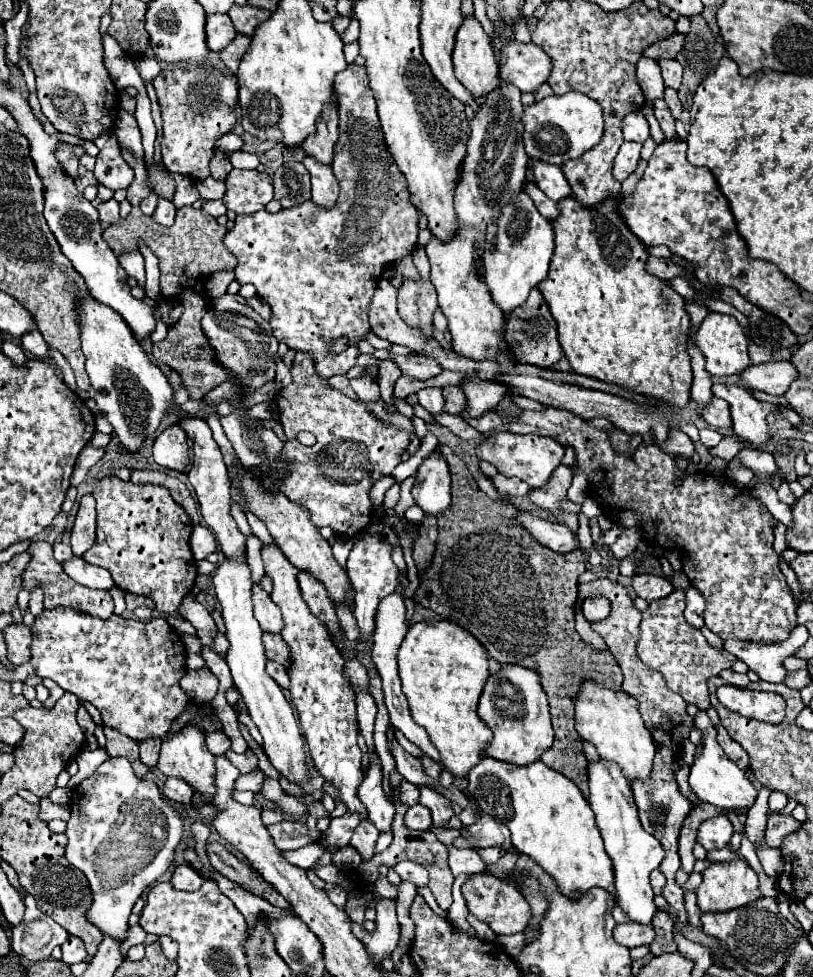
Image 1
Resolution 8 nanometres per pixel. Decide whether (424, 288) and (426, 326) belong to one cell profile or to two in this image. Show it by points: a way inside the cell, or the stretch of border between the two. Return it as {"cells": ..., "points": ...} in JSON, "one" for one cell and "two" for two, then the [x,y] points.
{"cells":"one","points":[[422,307]]}

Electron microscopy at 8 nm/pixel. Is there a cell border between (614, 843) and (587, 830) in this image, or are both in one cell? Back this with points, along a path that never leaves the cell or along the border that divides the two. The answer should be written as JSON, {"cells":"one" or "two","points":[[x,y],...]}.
{"cells":"two","points":[[587,799],[591,810],[594,812],[597,828],[599,828],[603,837],[605,850],[613,863],[617,898]]}

